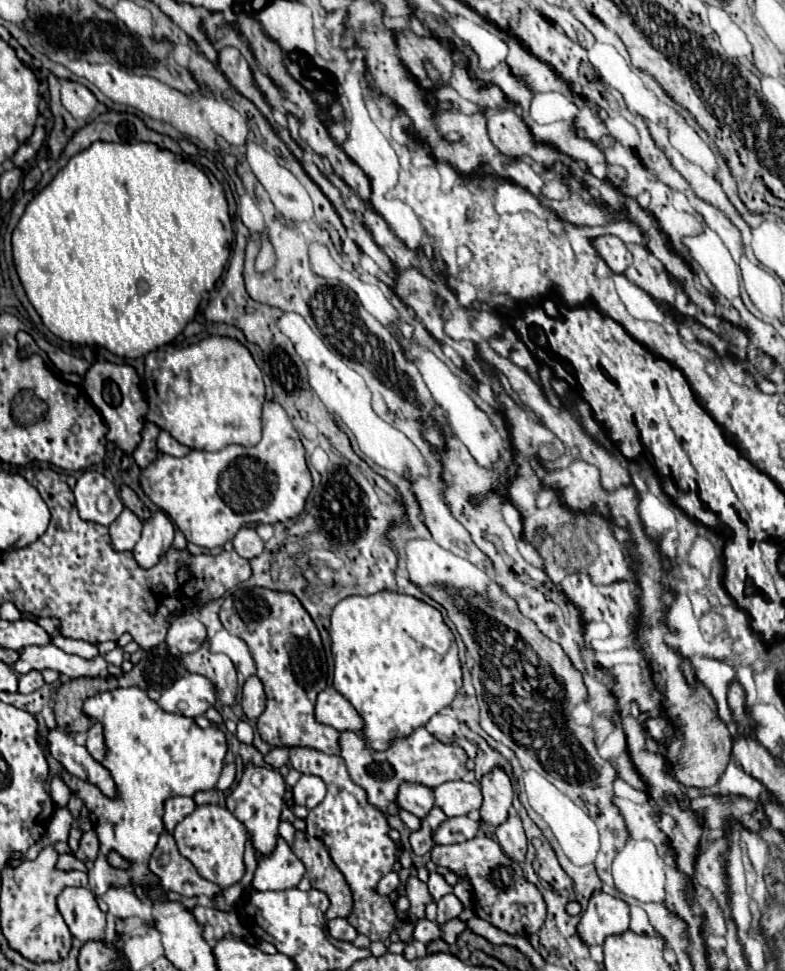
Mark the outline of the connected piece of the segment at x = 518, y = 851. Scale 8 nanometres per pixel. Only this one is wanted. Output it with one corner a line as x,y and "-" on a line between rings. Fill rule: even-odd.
511,808
511,816
507,818
507,822
503,822
495,830
495,834
497,834
497,842
501,850
505,852
505,856
523,866
525,854
527,854
527,838
525,838
523,826
519,824
519,816
515,814
513,808

